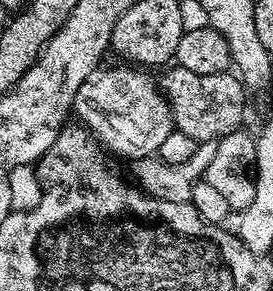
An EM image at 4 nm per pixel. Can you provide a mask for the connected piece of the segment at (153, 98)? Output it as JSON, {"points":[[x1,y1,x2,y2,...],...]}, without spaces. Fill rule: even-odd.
{"points":[[137,66,109,68,98,71,93,79,79,86,73,112,80,123,103,141,104,147,121,156,140,158,160,153,167,134,175,130,173,111,165,99,158,81,152,80],[106,71,106,72,105,72],[101,136,102,137,101,137]]}

